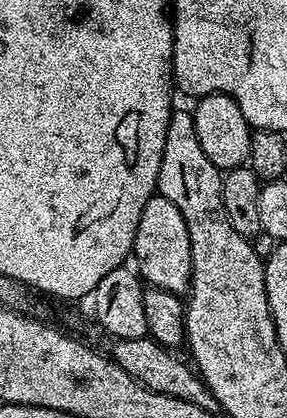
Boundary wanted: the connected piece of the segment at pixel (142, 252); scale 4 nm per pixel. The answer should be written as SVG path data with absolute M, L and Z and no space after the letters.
M160 196L147 200L141 213L139 228L135 232L132 257L137 258L136 269L149 286L158 286L159 289L178 296L188 291L189 281L193 275L191 272L191 240L187 236L187 224L179 208L175 208L171 200Z

